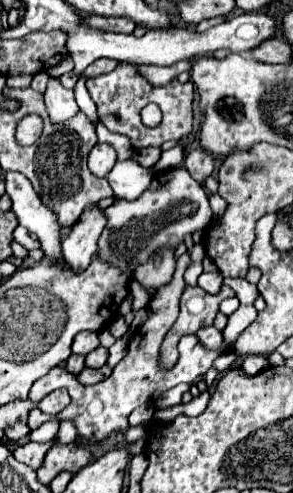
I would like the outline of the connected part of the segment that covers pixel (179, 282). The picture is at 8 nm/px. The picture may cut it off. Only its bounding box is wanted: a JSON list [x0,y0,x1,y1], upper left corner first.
[29,254,223,442]

